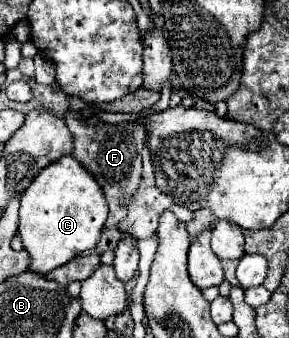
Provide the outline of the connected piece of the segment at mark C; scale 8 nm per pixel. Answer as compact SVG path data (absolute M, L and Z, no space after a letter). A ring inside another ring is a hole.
M63 155L47 165L25 189L19 209L19 237L31 255L31 271L45 275L73 257L91 251L101 237L107 213L101 185L73 155Z

